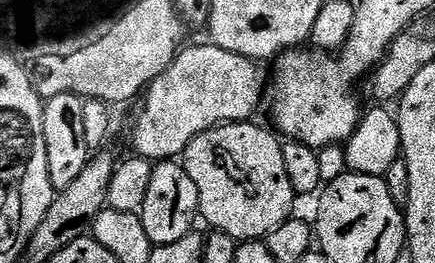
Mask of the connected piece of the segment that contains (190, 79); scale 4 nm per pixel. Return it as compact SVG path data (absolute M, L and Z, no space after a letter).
M211 43L190 45L181 48L170 67L152 81L142 97L144 106L132 129L132 145L139 156L147 157L153 163L179 158L198 134L214 129L221 123L252 121L260 109L260 100L266 97L266 73L260 70L263 69L261 62L234 55L234 51L226 51Z

